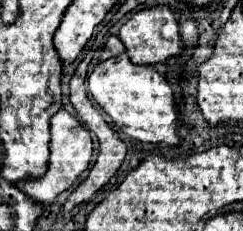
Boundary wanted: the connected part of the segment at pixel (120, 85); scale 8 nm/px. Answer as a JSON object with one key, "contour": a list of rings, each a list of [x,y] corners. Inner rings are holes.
{"contour":[[[123,52],[115,58],[99,62],[93,68],[93,72],[89,74],[89,92],[93,100],[107,112],[121,134],[141,142],[179,144],[179,136],[175,132],[175,96],[167,78],[161,76],[153,66],[137,66]]]}

